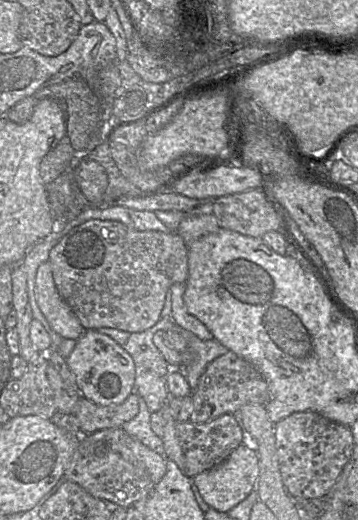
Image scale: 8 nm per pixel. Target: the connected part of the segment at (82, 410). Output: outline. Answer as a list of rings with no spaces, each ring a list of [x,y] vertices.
[[[133,392],[123,403],[102,406],[81,397],[74,408],[82,435],[100,430],[118,428],[137,416],[140,411],[139,395]]]

